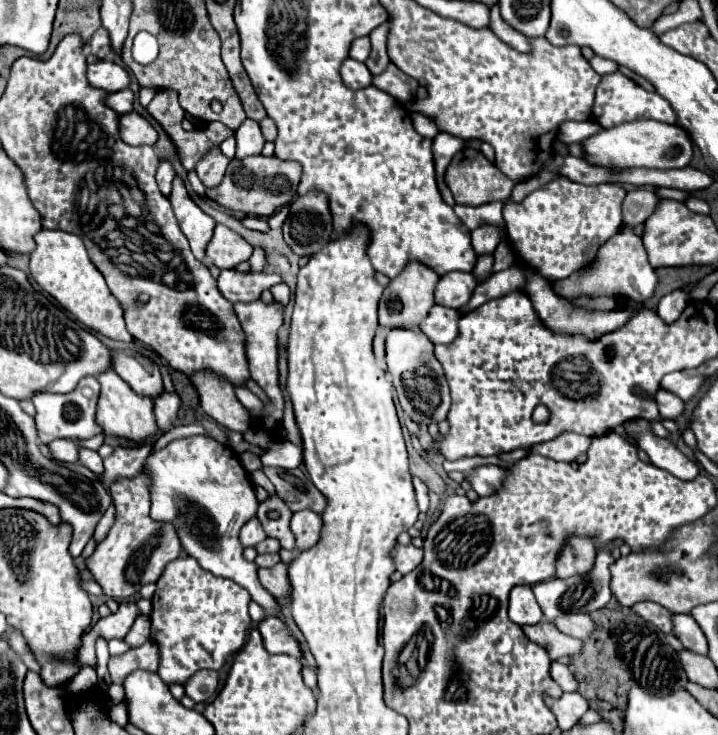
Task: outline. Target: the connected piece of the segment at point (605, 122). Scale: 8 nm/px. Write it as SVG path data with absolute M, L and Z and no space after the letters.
M620 72L602 76L602 82L598 84L598 90L596 90L596 102L594 102L592 116L604 128L612 128L616 124L624 124L624 122L630 122L634 118L654 118L658 122L676 124L676 116L674 116L672 106L660 94L646 92L644 88L640 88L638 84L634 84L630 78L626 78Z

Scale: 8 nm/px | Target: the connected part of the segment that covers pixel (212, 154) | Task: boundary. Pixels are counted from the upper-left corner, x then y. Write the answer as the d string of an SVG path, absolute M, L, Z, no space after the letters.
M212 148L204 160L198 162L196 166L196 174L202 180L202 184L206 188L216 188L222 182L222 176L226 172L226 166L230 164L230 158L226 158L220 148Z

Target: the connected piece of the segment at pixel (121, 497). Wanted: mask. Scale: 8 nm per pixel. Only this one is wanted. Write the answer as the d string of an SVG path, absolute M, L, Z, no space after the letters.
M146 470L134 478L116 480L110 486L116 506L116 522L108 536L96 544L94 554L86 562L94 580L104 588L104 594L116 600L126 600L134 596L144 584L156 582L164 566L182 552L176 528L170 522L158 522L150 516L150 486L152 478Z

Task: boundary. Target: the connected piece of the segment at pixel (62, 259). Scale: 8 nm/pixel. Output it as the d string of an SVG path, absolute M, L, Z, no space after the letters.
M42 228L36 236L36 250L30 254L30 274L40 284L42 290L46 290L52 298L58 300L78 322L88 326L90 330L108 336L112 340L120 342L134 342L134 338L128 334L124 326L122 306L116 302L116 298L110 294L104 276L98 272L98 268L90 262L86 248L82 240L74 234L60 232L60 230L46 230Z

